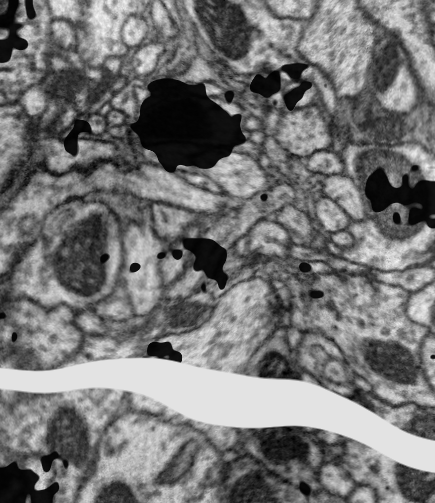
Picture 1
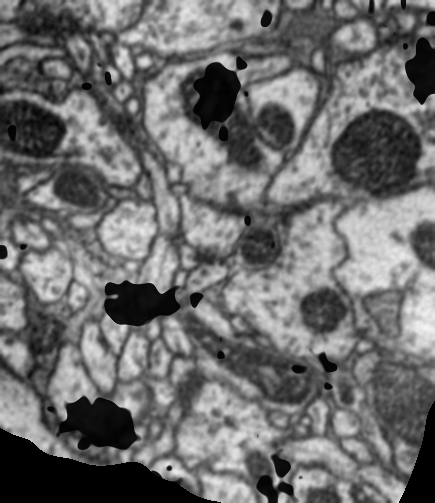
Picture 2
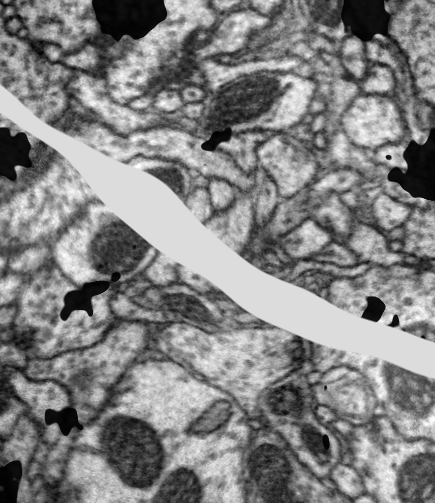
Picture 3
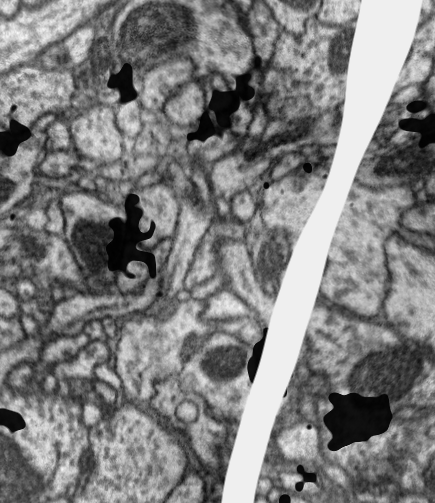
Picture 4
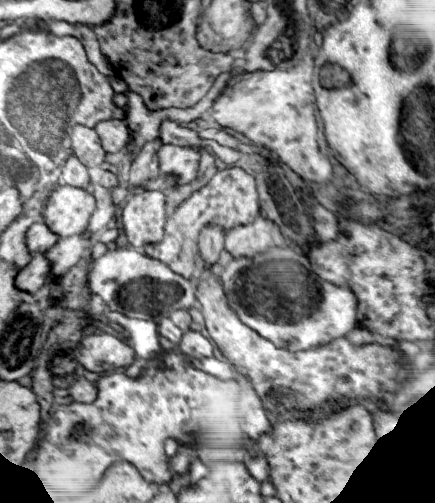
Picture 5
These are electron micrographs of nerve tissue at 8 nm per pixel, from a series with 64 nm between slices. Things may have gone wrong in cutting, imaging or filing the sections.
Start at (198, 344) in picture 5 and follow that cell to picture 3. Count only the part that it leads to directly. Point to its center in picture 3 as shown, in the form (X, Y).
(168, 101)

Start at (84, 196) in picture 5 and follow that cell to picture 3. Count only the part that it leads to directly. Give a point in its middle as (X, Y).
(375, 121)

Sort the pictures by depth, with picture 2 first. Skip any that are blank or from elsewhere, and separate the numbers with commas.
2, 4, 1, 3, 5

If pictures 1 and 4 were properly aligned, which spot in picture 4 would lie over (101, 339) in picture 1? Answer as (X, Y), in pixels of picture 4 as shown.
(323, 349)

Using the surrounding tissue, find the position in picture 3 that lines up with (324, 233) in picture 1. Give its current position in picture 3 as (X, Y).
(381, 231)

